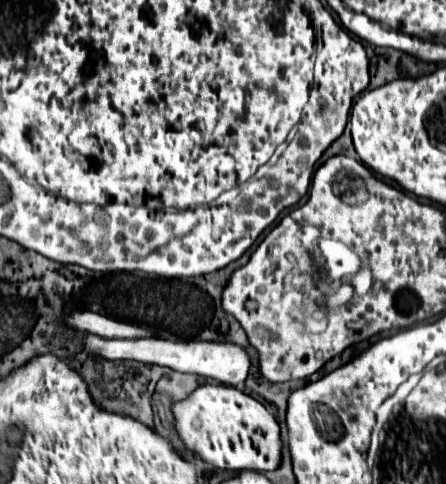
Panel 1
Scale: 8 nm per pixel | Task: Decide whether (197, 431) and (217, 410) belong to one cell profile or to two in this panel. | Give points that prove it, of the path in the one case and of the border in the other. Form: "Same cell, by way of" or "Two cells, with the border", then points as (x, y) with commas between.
Same cell, by way of (211, 424)

